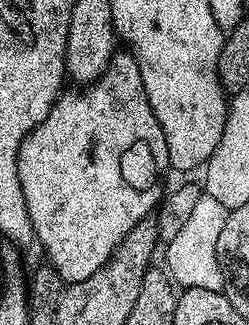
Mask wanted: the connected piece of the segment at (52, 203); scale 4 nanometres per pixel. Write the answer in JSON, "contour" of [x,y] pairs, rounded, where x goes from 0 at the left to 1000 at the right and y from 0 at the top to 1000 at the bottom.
{"contour":[[[518,160],[462,163],[442,203],[382,252],[341,271],[281,271],[237,286],[217,326],[173,360],[165,382],[88,434],[72,458],[72,526],[80,529],[80,578],[96,591],[96,622],[112,628],[112,665],[129,677],[129,702],[149,754],[169,754],[181,803],[205,806],[225,837],[245,849],[253,871],[353,862],[369,837],[386,837],[450,788],[458,766],[546,702],[566,683],[590,680],[622,655],[627,637],[659,606],[651,569],[667,560],[667,532],[687,532],[683,471],[675,443],[659,431],[659,406],[610,345],[610,320],[594,320],[594,295],[578,283],[578,246],[562,234],[562,209],[538,169]]]}

